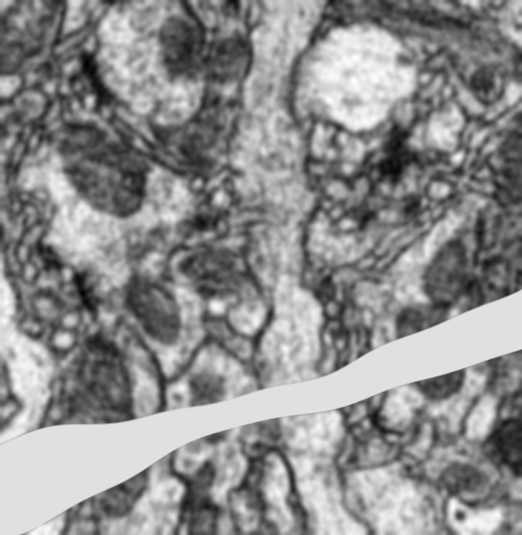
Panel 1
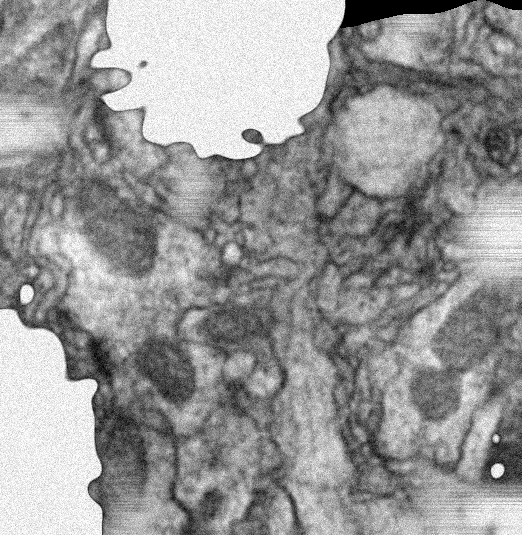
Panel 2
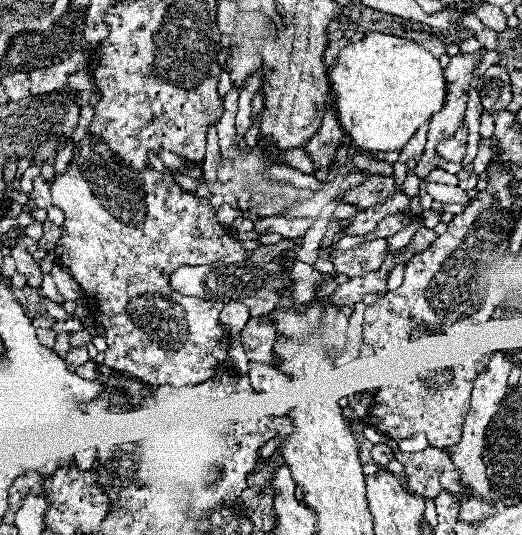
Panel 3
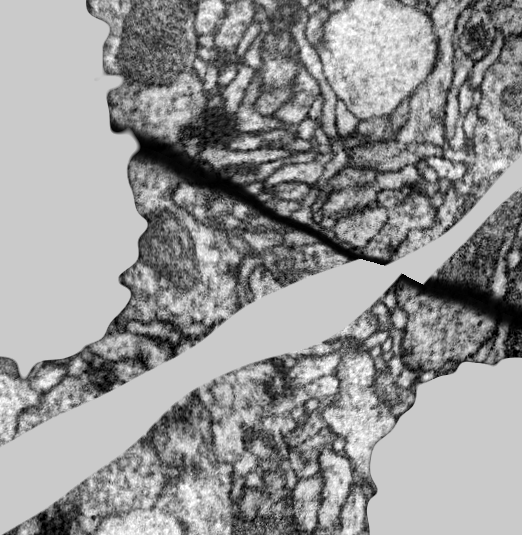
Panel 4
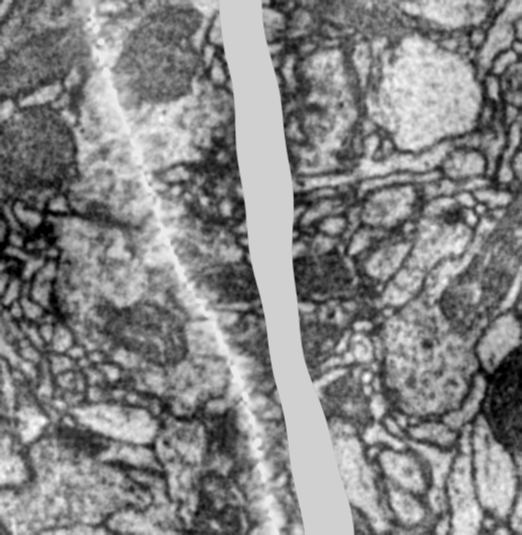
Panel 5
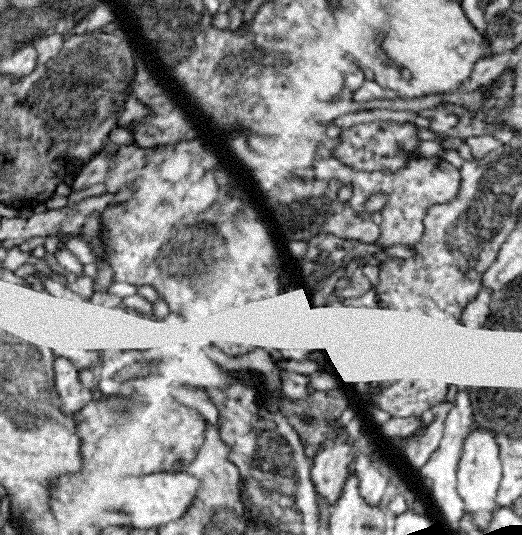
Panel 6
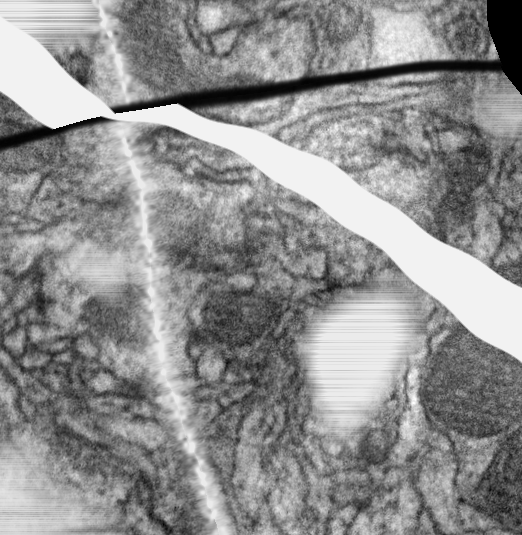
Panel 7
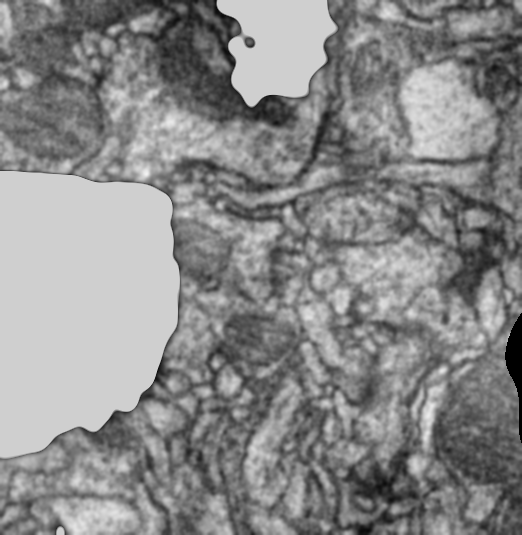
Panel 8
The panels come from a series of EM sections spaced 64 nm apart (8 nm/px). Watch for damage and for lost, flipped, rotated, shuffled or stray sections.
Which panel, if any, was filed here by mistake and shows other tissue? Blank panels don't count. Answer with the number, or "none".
none

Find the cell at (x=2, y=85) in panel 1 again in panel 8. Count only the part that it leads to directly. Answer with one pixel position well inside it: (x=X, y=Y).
(x=25, y=79)

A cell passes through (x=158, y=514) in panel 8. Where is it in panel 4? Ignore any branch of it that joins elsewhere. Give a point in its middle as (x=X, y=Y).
(x=202, y=494)

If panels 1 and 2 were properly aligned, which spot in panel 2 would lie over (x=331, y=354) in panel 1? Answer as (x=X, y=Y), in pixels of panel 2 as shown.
(x=343, y=412)

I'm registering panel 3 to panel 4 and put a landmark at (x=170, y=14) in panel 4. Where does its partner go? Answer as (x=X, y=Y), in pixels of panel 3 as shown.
(x=198, y=18)

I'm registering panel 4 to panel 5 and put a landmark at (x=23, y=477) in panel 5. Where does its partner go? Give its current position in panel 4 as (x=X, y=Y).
(x=49, y=406)

